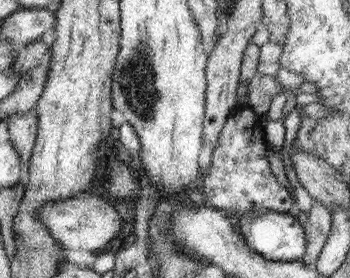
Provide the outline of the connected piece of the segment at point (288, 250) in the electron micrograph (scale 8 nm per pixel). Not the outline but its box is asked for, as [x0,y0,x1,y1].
[239,208,307,262]

